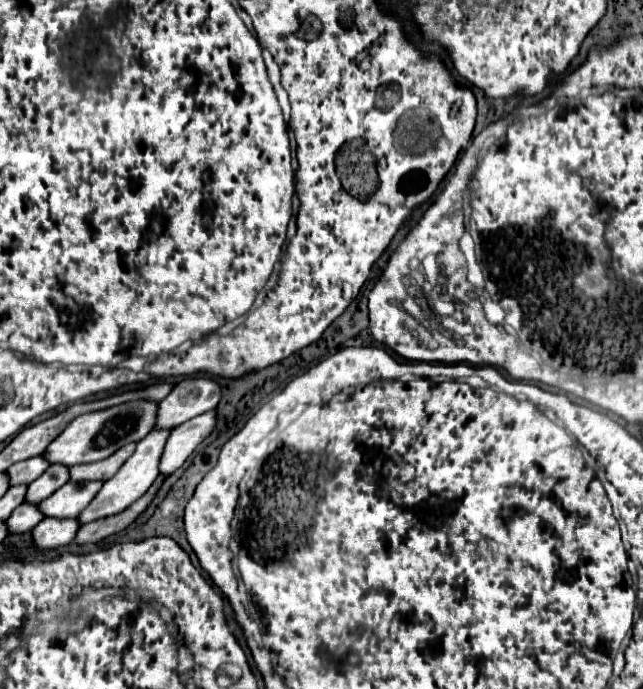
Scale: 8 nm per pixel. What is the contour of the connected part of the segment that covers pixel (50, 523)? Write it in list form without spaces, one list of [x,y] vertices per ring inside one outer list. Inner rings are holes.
[[[44,518],[32,530],[32,538],[40,550],[56,550],[56,548],[68,546],[74,540],[78,528],[80,524],[74,518],[64,518],[64,520]]]

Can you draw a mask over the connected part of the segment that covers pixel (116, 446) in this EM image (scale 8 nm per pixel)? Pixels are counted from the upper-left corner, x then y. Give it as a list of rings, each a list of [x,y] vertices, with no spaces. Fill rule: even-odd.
[[[142,400],[142,402],[126,402],[100,412],[82,414],[44,450],[42,456],[50,464],[64,464],[68,468],[76,464],[90,464],[90,462],[104,460],[112,456],[116,450],[120,450],[124,444],[142,440],[154,428],[156,410],[158,404]]]

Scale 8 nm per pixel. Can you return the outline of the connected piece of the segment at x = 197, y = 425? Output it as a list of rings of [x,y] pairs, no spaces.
[[[216,410],[206,412],[174,428],[170,432],[170,438],[166,440],[166,446],[160,458],[160,466],[158,466],[160,474],[168,476],[174,470],[178,470],[184,464],[184,460],[194,452],[194,448],[210,434],[210,430],[214,430],[214,424],[216,424]]]

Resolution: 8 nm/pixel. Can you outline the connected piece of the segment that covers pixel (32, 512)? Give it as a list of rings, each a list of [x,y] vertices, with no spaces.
[[[22,504],[6,520],[8,534],[24,534],[24,532],[30,532],[42,518],[44,516],[40,514],[38,506],[34,506],[34,504]]]

